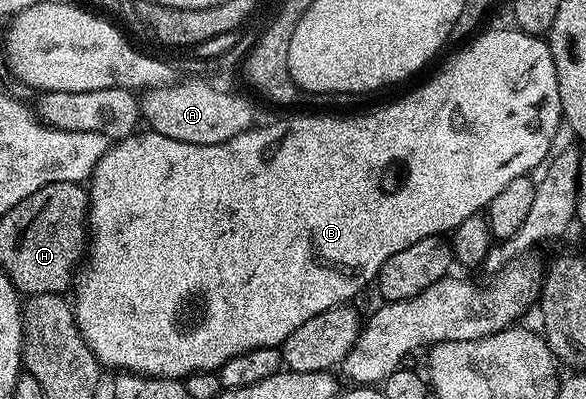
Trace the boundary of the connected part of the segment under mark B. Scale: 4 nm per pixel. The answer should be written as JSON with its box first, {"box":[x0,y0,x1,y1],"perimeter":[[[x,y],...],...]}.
{"box":[72,27,563,381],"perimeter":[[[498,27],[495,31],[484,32],[485,30],[483,30],[481,33],[475,34],[465,44],[467,47],[463,51],[456,52],[451,57],[450,64],[443,71],[436,72],[423,87],[418,87],[411,95],[406,95],[403,99],[388,104],[387,107],[378,107],[375,111],[368,112],[367,115],[294,115],[291,119],[276,120],[271,127],[255,125],[249,131],[241,131],[236,137],[216,145],[196,145],[195,143],[176,141],[172,137],[164,137],[160,133],[151,130],[147,130],[146,135],[135,133],[126,139],[117,140],[106,150],[104,157],[100,157],[96,169],[88,180],[88,194],[90,197],[88,254],[85,256],[84,266],[77,272],[76,286],[72,291],[72,296],[74,295],[74,299],[72,298],[74,320],[78,326],[78,332],[84,337],[88,349],[92,349],[92,353],[98,358],[98,362],[107,368],[118,367],[116,369],[119,372],[133,372],[135,375],[182,381],[185,380],[187,375],[197,371],[217,372],[218,368],[224,365],[224,361],[228,361],[240,353],[248,353],[252,349],[260,349],[261,347],[281,348],[282,342],[288,337],[288,333],[292,333],[299,325],[304,325],[304,321],[308,321],[308,317],[316,317],[328,309],[354,301],[350,299],[356,298],[369,283],[371,286],[377,280],[384,261],[388,261],[388,257],[392,257],[392,253],[400,253],[400,249],[408,249],[408,245],[416,245],[416,241],[424,241],[424,237],[452,233],[460,224],[468,221],[468,217],[482,215],[489,208],[492,197],[496,197],[496,193],[503,191],[511,181],[516,181],[516,177],[530,175],[538,166],[545,164],[549,156],[549,146],[552,145],[557,126],[563,120],[562,106],[560,105],[560,85],[556,81],[556,61],[552,61],[550,44],[545,38],[526,35],[520,30],[507,27]]]}

